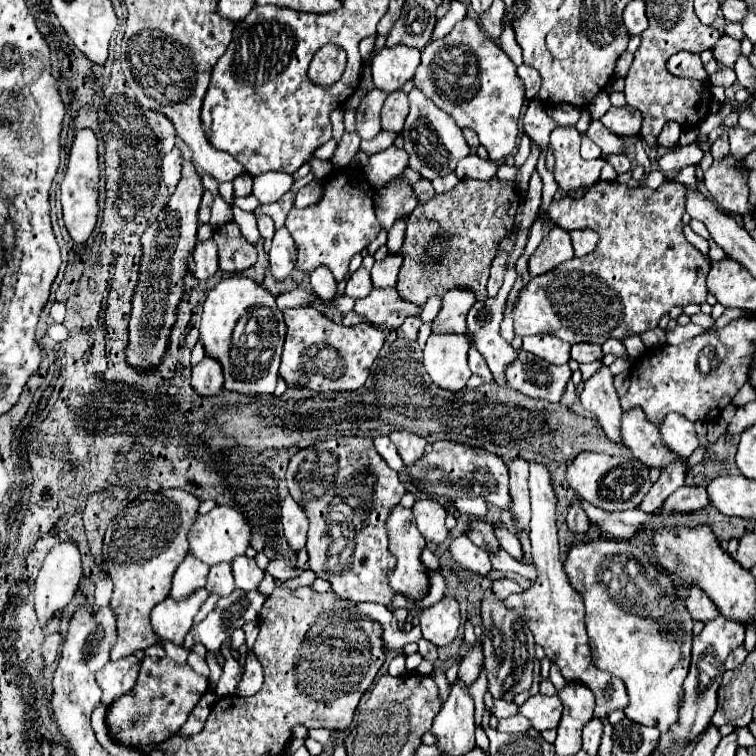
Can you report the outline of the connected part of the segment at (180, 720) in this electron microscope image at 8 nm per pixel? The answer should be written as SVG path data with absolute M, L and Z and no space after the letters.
M145 658L141 662L141 672L137 678L137 688L129 696L121 696L117 704L107 710L107 728L111 740L129 748L145 748L149 744L159 744L169 736L177 734L185 724L187 716L199 704L201 696L207 692L207 678L197 674L189 664L175 664L171 658Z

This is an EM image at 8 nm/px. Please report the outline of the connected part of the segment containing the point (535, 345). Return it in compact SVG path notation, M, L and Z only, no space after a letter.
M525 336L523 350L535 354L537 358L549 364L565 364L569 362L569 344L559 340L557 336Z

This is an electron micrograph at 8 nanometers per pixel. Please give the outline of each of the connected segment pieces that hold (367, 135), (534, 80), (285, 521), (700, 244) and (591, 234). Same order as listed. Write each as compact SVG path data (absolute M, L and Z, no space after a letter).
M371 90L357 108L357 134L363 140L371 140L381 130L381 104L385 102L385 92Z
M517 68L517 74L525 84L525 98L527 100L537 98L537 92L539 92L539 86L541 86L539 72L533 70L533 68Z
M287 496L281 506L281 524L285 540L291 546L291 550L299 552L301 548L305 548L305 534L309 522L303 508L291 496Z
M685 226L683 228L683 234L685 234L685 238L703 254L703 256L707 256L709 258L709 242L705 240L705 238L701 238L701 236L697 236L689 226Z
M585 228L585 230L573 230L569 234L571 234L571 240L573 240L573 248L575 248L575 256L577 258L587 256L587 254L591 254L597 248L599 234L595 230Z

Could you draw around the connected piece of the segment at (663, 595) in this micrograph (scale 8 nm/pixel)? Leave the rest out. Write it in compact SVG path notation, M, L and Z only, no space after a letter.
M595 540L587 544L575 542L571 544L563 566L569 584L583 596L585 602L585 626L589 634L593 664L621 678L627 686L629 708L625 708L625 716L637 724L667 732L669 726L677 722L683 692L681 684L689 672L693 642L693 618L677 596L673 576L653 564L639 546L623 540Z

